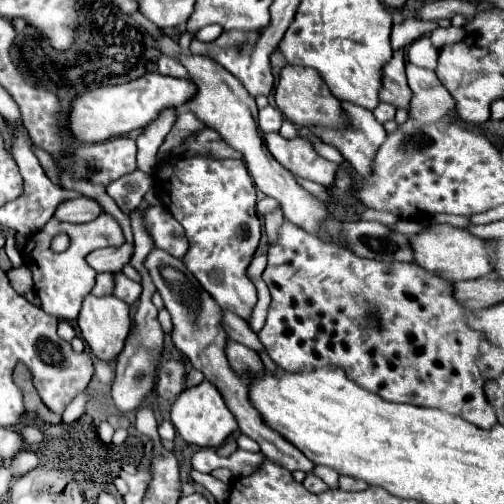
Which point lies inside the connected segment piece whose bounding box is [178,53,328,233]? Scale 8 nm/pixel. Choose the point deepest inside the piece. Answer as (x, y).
(221, 101)

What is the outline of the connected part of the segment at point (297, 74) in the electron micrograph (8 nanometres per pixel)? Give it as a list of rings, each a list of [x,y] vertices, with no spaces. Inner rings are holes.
[[[284,67],[278,79],[278,85],[274,89],[276,107],[282,111],[282,115],[292,121],[294,125],[324,125],[324,127],[342,127],[346,123],[346,117],[342,113],[340,101],[330,95],[328,87],[320,81],[318,71],[312,71],[308,67]]]

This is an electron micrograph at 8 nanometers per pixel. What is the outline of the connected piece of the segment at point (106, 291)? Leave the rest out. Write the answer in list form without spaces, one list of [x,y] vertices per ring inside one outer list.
[[[98,273],[96,285],[92,289],[92,295],[112,295],[114,291],[114,275],[112,273]]]

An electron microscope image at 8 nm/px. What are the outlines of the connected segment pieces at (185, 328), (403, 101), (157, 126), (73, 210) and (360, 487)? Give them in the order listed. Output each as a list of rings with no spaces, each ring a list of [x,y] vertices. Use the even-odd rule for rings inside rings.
[[[154,247],[152,253],[146,257],[144,267],[148,269],[160,297],[164,299],[164,305],[166,305],[170,317],[172,317],[172,333],[170,333],[172,343],[220,391],[222,399],[226,401],[226,407],[236,417],[240,433],[254,439],[260,445],[260,453],[264,457],[268,457],[272,463],[278,463],[280,467],[284,467],[288,471],[298,469],[304,473],[312,473],[314,463],[308,457],[304,457],[300,449],[296,449],[292,443],[288,443],[278,431],[272,431],[264,423],[262,415],[256,411],[256,407],[252,405],[252,401],[248,397],[248,383],[230,369],[228,357],[224,351],[228,335],[222,327],[222,309],[212,299],[212,295],[208,295],[208,291],[204,291],[204,287],[200,287],[198,279],[186,269],[186,265],[180,259],[168,255],[166,251],[160,251],[158,247]]]
[[[398,49],[392,53],[392,59],[382,67],[382,89],[380,89],[380,101],[392,103],[398,109],[408,109],[410,103],[410,89],[406,83],[406,59],[404,49]]]
[[[164,111],[152,125],[148,125],[136,139],[138,145],[138,169],[144,173],[152,173],[156,167],[156,153],[162,145],[164,137],[172,129],[176,119],[174,111]]]
[[[80,197],[80,199],[70,199],[70,201],[62,201],[54,213],[56,219],[60,221],[68,221],[68,223],[90,223],[92,219],[100,217],[104,213],[104,209],[88,197]]]
[[[340,477],[340,489],[342,491],[364,491],[368,487],[368,483],[364,483],[362,479],[354,479],[354,477]]]

